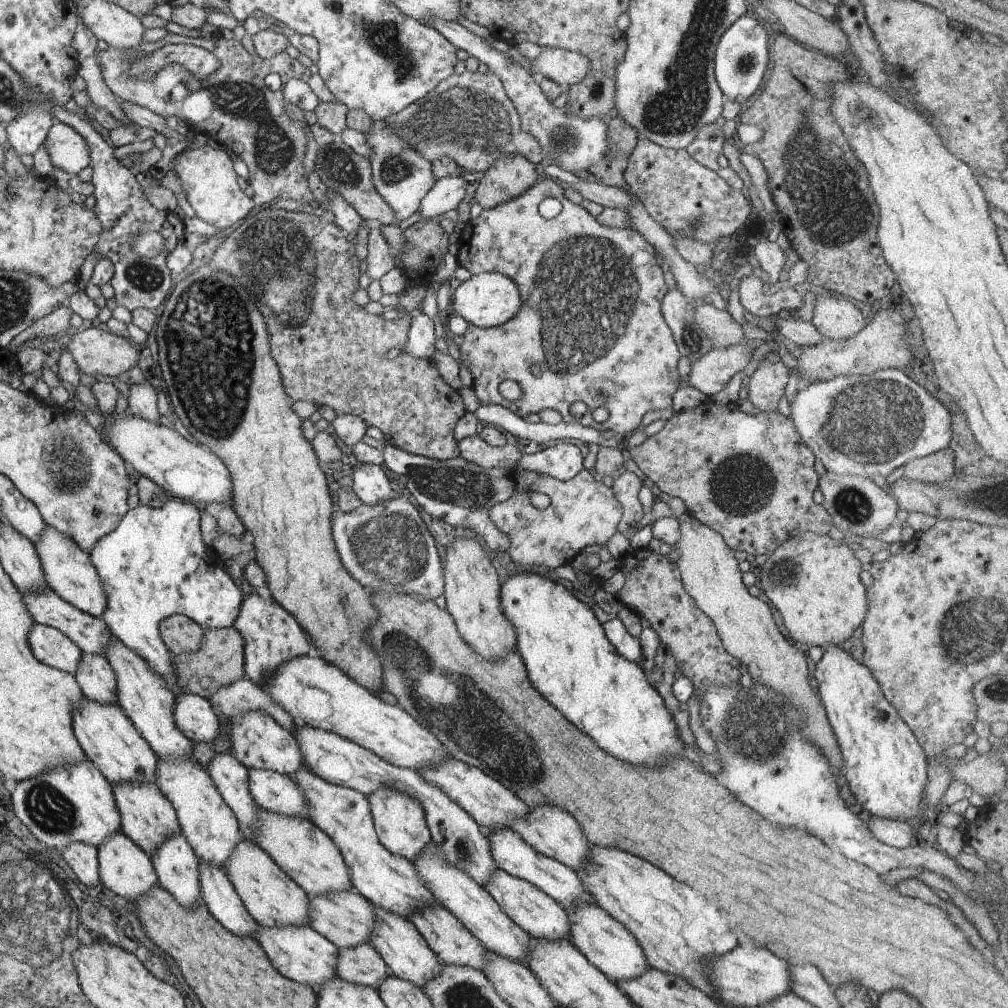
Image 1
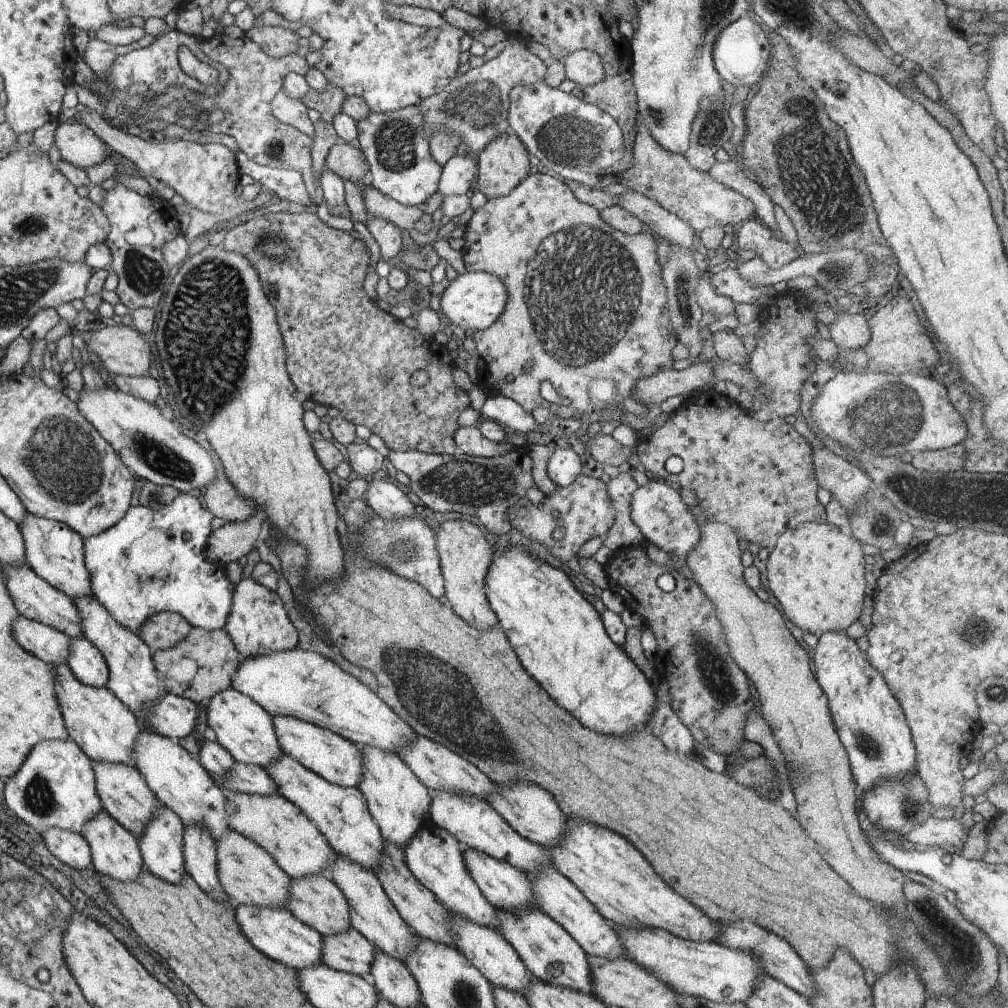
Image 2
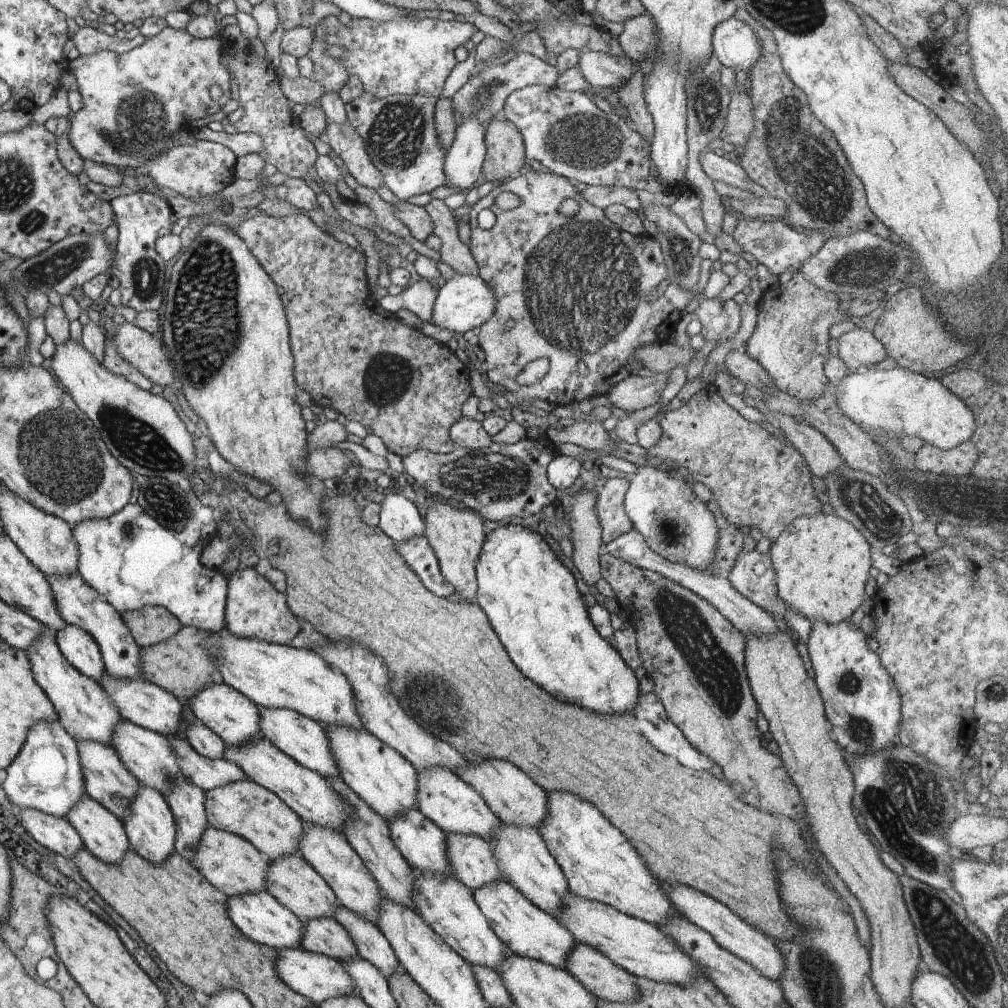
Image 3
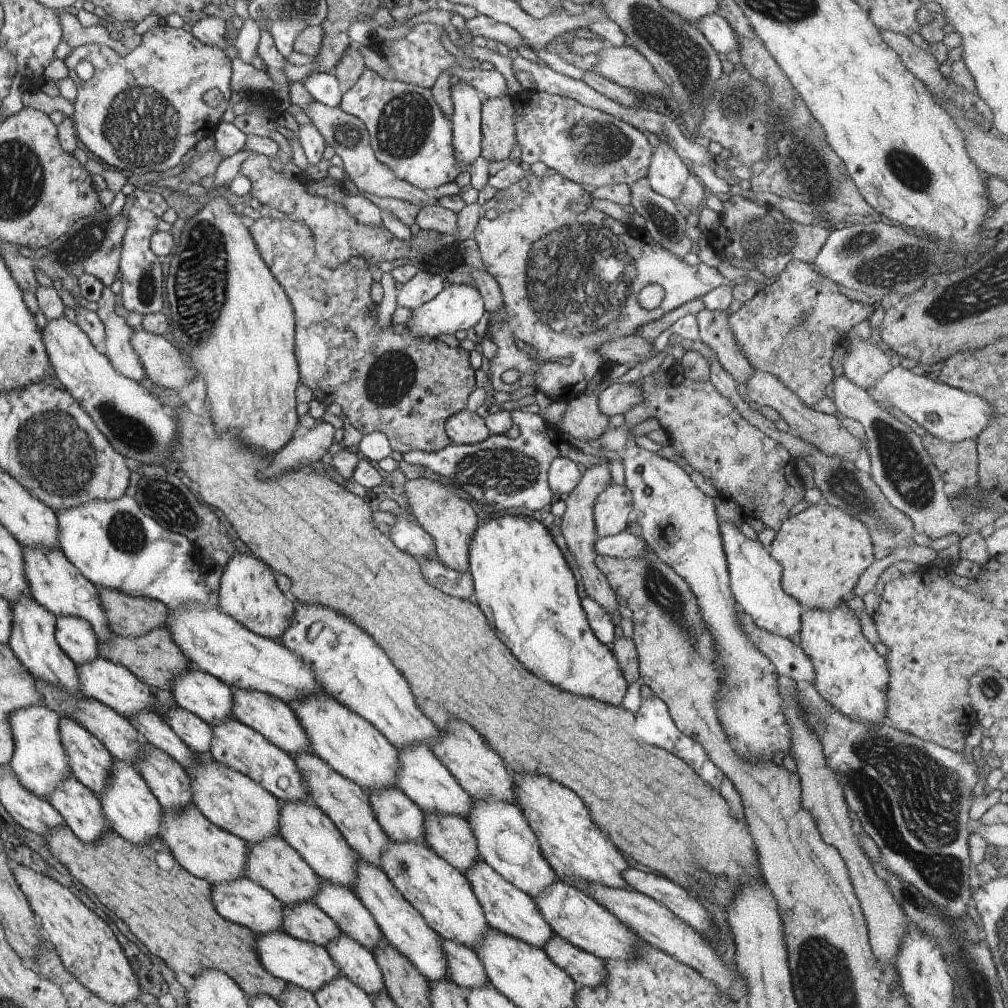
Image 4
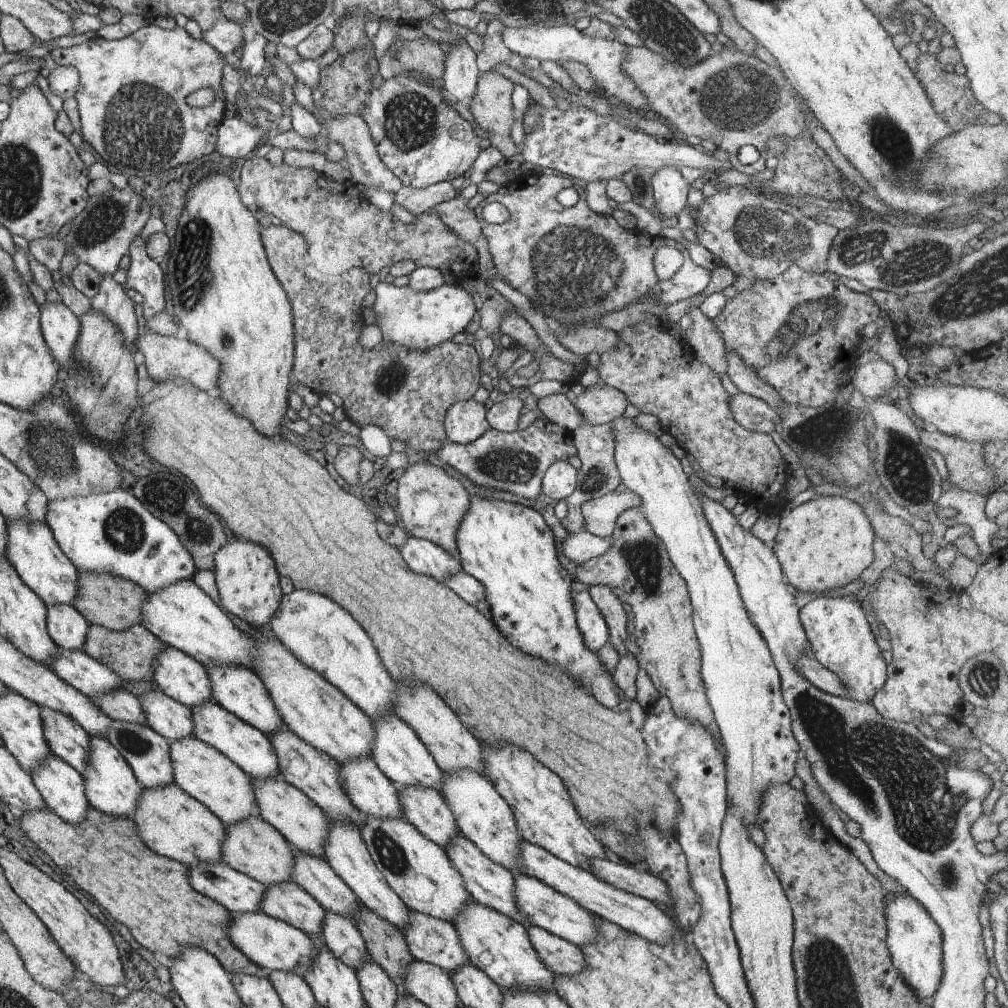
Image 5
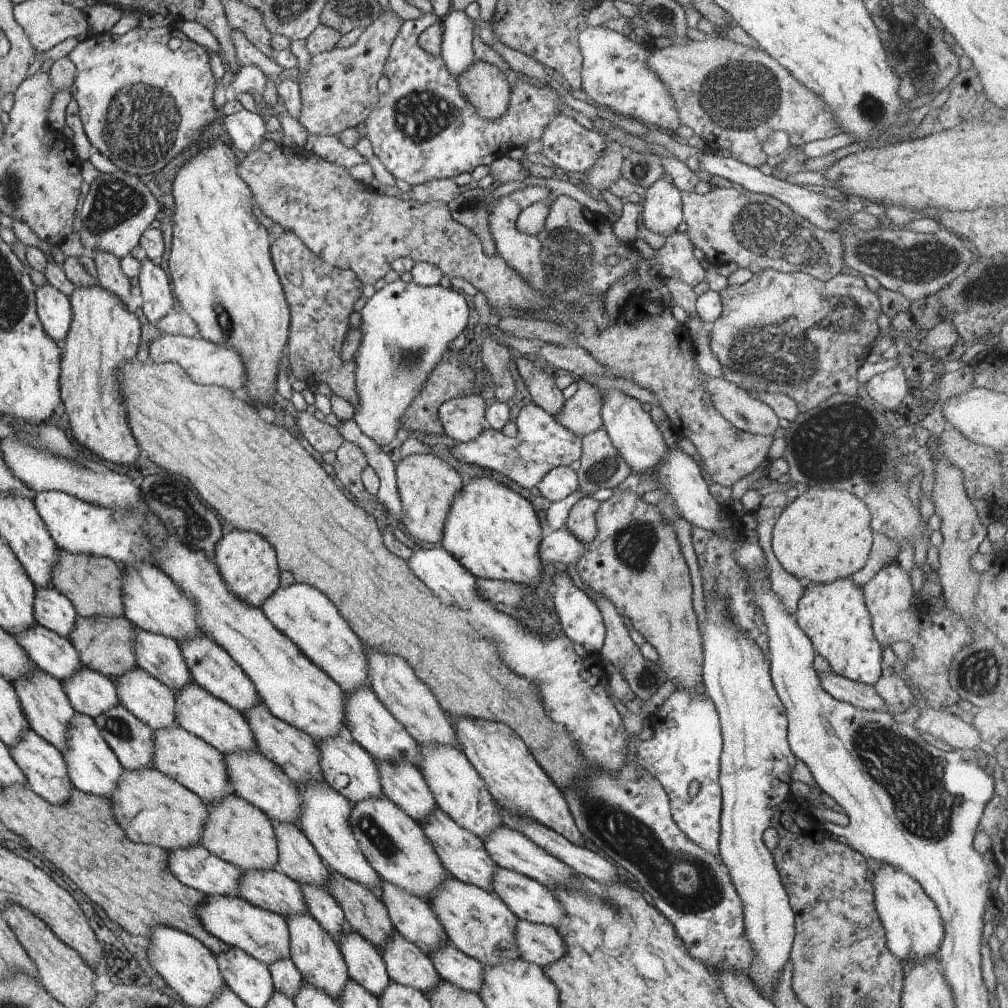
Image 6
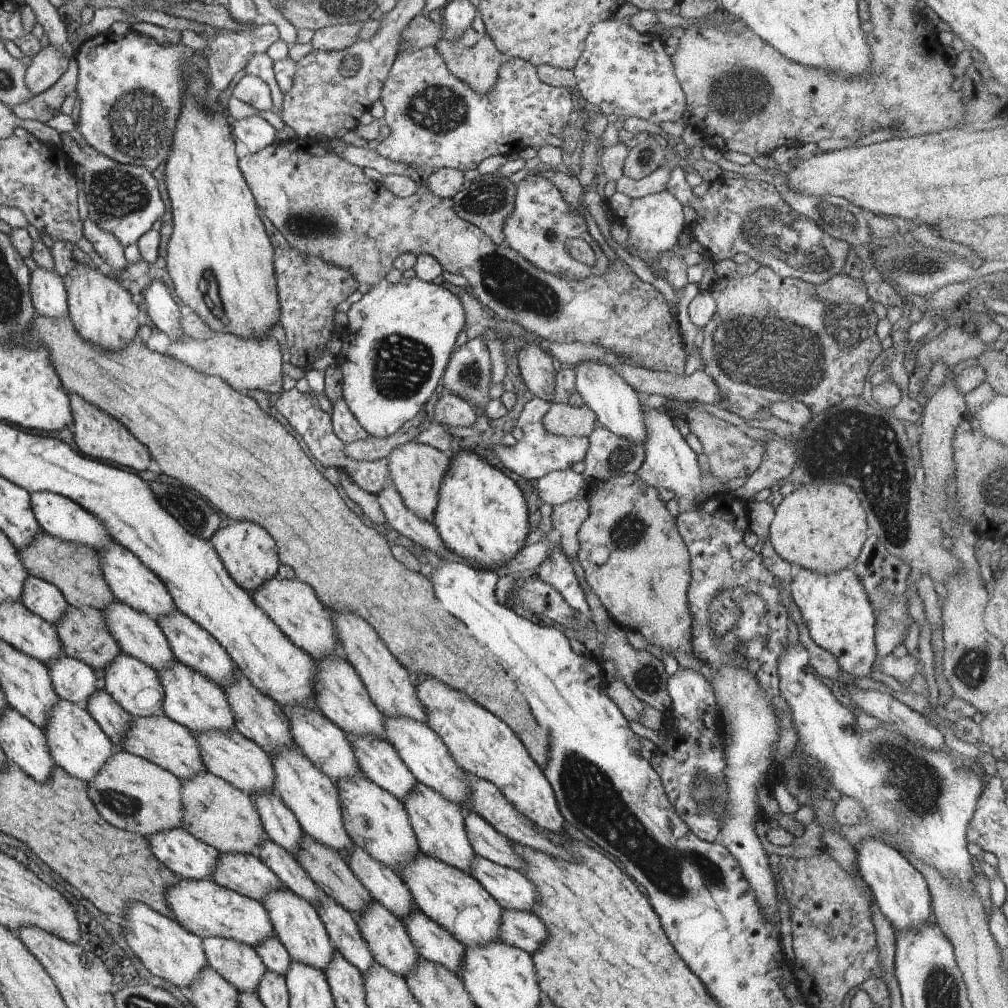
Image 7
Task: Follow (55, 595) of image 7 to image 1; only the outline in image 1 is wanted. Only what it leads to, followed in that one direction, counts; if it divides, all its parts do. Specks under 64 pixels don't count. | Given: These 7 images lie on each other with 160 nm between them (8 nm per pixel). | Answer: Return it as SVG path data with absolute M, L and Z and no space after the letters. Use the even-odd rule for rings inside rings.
M83 653L74 675L84 696L104 704L117 704L117 678L106 656Z

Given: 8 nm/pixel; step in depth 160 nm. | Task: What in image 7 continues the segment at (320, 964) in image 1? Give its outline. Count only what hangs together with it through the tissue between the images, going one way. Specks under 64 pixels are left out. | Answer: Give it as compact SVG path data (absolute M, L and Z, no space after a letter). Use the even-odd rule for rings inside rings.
M184 827L160 831L146 839L155 856L178 878L210 879L219 863L220 850L192 836Z

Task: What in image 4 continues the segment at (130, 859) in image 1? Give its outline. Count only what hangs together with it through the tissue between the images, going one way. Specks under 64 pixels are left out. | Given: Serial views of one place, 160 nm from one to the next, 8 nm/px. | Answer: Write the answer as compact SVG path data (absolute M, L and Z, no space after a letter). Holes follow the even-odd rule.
M73 775L48 794L48 802L64 818L72 833L86 844L98 842L110 828L103 802Z

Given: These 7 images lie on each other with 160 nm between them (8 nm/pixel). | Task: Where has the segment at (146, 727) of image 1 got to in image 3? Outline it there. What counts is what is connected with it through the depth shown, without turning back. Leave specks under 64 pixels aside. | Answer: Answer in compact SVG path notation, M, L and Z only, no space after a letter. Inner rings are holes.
M78 573L70 575L51 575L47 577L48 585L51 586L55 596L55 606L60 616L68 625L82 628L95 638L99 649L102 650L103 662L106 672L111 676L123 678L135 678L141 676L142 647L131 636L122 620L122 614L110 605L100 594Z

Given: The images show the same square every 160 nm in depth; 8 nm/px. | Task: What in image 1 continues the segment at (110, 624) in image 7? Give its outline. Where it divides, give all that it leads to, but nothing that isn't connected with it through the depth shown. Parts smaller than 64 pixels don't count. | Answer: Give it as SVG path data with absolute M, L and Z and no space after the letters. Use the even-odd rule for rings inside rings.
M248 711L230 720L231 753L249 770L270 769L289 775L307 768L295 736L280 726L267 712Z

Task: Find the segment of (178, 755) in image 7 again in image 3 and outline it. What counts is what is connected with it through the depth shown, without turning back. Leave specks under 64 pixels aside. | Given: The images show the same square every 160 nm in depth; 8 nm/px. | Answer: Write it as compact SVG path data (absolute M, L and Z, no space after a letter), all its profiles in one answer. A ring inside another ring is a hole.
M251 779L230 782L211 789L205 794L207 822L213 828L236 834L251 842L260 853L272 862L283 855L298 853L305 822L280 798Z

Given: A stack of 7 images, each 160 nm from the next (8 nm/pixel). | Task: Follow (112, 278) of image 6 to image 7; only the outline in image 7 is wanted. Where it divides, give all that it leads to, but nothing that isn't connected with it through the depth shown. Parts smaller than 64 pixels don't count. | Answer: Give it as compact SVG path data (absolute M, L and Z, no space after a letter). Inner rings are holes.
M89 219L84 220L84 239L95 248L95 251L105 260L106 274L117 278L120 269L126 266L123 244L111 232L106 232L99 224Z

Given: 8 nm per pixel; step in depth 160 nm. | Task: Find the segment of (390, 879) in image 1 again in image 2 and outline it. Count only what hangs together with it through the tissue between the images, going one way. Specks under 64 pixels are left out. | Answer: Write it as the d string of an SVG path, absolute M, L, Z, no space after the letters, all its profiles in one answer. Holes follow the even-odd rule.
M285 753L280 754L274 762L266 764L264 770L276 782L280 795L291 801L309 820L312 820L336 855L347 857L360 864L362 868L377 874L384 842L369 812L368 804L358 789L330 784Z

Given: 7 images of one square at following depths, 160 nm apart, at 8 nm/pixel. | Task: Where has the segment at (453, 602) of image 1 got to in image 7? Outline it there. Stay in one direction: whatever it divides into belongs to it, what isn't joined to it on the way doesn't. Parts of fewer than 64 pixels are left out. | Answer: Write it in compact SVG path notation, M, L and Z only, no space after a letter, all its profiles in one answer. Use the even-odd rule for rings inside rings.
M408 441L394 447L387 456L389 460L389 476L397 488L406 508L411 510L417 517L432 522L433 514L439 499L439 488L443 476L448 473L449 454L436 450L433 446Z

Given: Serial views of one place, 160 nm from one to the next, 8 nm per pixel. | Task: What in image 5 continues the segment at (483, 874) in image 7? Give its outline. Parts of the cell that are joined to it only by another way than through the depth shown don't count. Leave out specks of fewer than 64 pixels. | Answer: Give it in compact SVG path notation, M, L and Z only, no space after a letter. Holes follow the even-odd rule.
M526 874L515 876L514 896L516 896L518 910L522 910L522 914L526 916L530 925L542 928L578 947L584 948L584 944L594 944L596 936L600 934L598 926L596 926L596 915L588 908L584 908L582 904L578 904L576 900L572 900L570 896L556 892L552 886L544 884L542 880L538 880L534 876Z

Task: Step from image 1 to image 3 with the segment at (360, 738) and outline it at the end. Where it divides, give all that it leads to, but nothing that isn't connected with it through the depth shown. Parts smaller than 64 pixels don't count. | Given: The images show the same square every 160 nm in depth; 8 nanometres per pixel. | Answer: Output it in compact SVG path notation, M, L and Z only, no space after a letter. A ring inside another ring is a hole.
M226 627L212 634L215 643L208 646L209 660L222 673L225 684L242 693L258 708L291 709L322 725L364 727L347 678L342 672L329 668L314 650L238 637Z

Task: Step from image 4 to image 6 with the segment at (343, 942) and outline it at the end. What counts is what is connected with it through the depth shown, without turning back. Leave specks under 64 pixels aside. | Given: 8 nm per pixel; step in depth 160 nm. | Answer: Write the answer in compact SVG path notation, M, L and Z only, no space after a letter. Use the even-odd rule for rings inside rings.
M299 884L306 904L308 913L332 936L338 940L346 931L353 929L346 921L344 910L340 908L338 902L329 894L327 888L318 888L310 884Z

